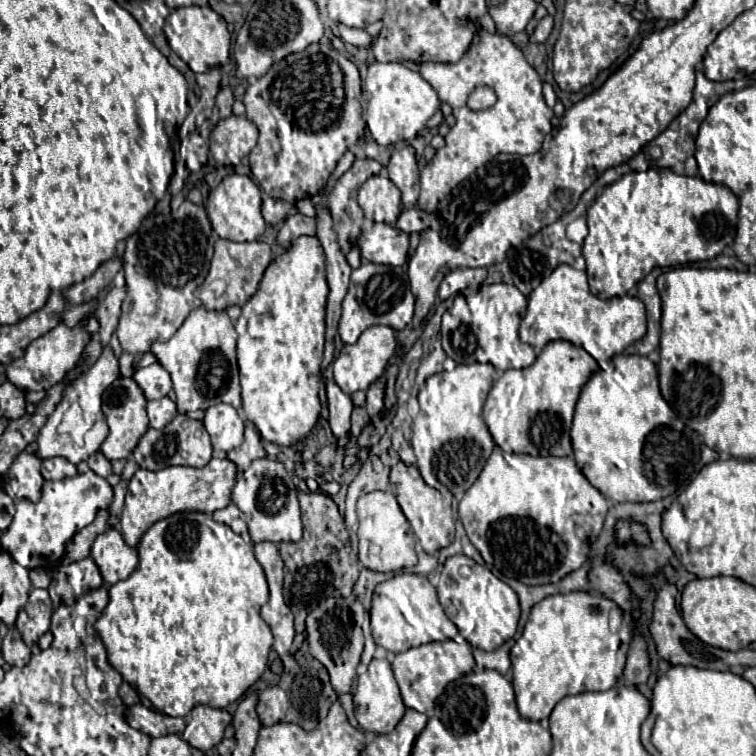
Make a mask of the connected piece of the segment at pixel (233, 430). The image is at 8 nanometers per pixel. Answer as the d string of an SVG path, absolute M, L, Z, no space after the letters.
M229 404L209 406L205 410L203 424L211 436L211 444L215 450L229 452L241 444L243 438L243 420L237 410Z

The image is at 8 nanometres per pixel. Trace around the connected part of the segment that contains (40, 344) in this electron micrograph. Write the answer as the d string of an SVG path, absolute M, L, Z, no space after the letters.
M63 322L53 328L51 332L43 334L41 338L33 340L25 354L17 360L13 360L9 366L7 366L7 380L11 384L15 384L17 388L21 388L24 391L47 391L51 386L55 386L69 370L73 370L81 358L81 352L85 348L85 332L75 326L73 330L69 330Z

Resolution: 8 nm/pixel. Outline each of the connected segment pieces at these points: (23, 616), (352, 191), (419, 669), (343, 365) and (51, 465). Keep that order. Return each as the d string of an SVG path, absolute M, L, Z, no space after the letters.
M33 588L29 594L29 602L19 612L17 622L15 622L27 646L33 646L49 630L51 612L53 610L51 610L49 592L43 588Z
M371 158L355 160L353 166L337 180L329 196L333 226L337 226L337 236L341 238L341 248L345 252L349 252L351 244L359 238L363 224L363 210L357 204L357 190L369 176L379 174L381 168L383 166Z
M445 640L445 642L423 644L423 646L411 648L407 652L401 652L395 656L391 666L393 666L393 674L397 678L397 684L401 688L405 706L427 714L435 708L435 700L445 690L445 686L451 680L457 680L463 674L471 672L471 668L475 666L475 660L473 660L469 646L461 646L455 640Z
M371 326L367 328L361 338L357 340L357 344L353 346L345 346L337 360L333 362L333 374L335 374L335 382L339 384L339 388L345 392L345 394L353 394L357 390L367 390L369 384L373 380L377 380L383 372L385 372L385 366L389 362L389 358L395 354L395 348L397 348L397 338L395 338L395 330L389 328L389 326Z
M49 458L49 460L43 460L41 474L45 480L63 480L63 478L77 476L77 468L65 458Z

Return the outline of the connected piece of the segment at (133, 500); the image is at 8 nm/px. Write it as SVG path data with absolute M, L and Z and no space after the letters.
M211 458L203 468L189 466L167 466L163 470L151 472L139 468L129 480L129 490L125 496L125 506L121 512L121 534L129 546L137 546L143 532L157 520L163 520L177 512L205 512L211 514L225 508L231 502L231 490L235 484L235 466L227 458Z

